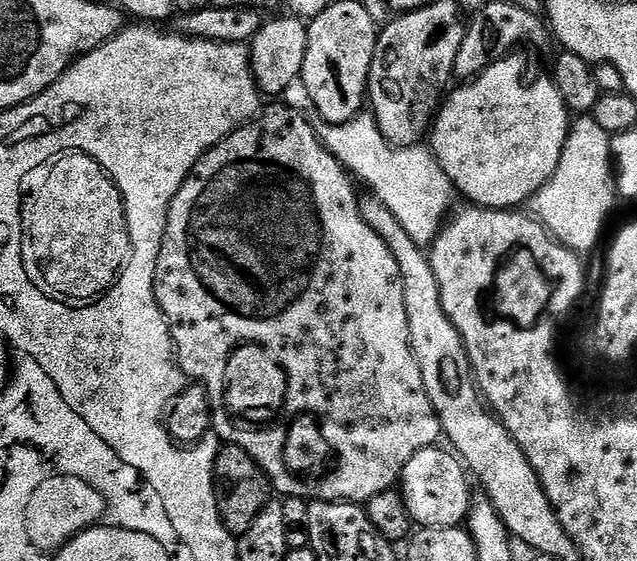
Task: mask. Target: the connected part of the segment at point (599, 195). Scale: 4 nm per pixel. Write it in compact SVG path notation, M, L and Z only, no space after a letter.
M591 116L577 117L568 127L568 139L562 148L562 160L558 160L554 176L538 191L535 198L531 199L531 213L563 246L569 246L571 250L584 256L587 255L587 250L592 250L599 244L604 221L615 202L618 202L618 191L612 172L612 139L606 128L599 126L598 120Z

